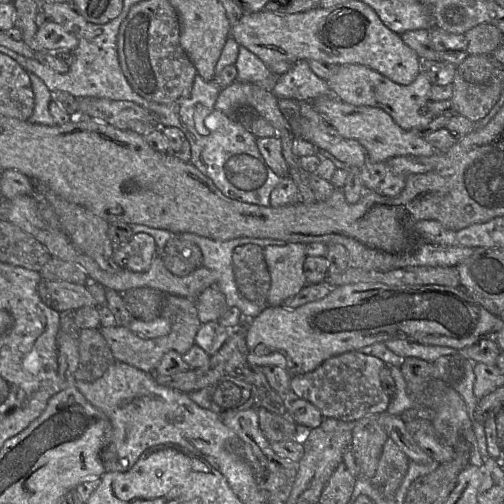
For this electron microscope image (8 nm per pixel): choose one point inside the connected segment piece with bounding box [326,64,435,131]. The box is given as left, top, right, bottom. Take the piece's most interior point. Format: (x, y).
(357, 85)

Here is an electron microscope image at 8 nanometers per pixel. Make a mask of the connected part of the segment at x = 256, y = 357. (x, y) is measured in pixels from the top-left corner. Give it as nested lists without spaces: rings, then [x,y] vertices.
[[[383,283],[332,287],[320,300],[295,309],[268,305],[257,317],[245,320],[247,363],[278,366],[291,377],[314,371],[332,356],[378,342],[406,340],[461,350],[481,338],[493,338],[503,327],[501,317],[475,303],[459,287]]]

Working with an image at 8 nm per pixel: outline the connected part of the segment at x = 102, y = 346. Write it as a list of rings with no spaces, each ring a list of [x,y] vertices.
[[[86,328],[78,332],[78,353],[78,365],[74,373],[76,381],[93,382],[116,362],[98,328]]]

